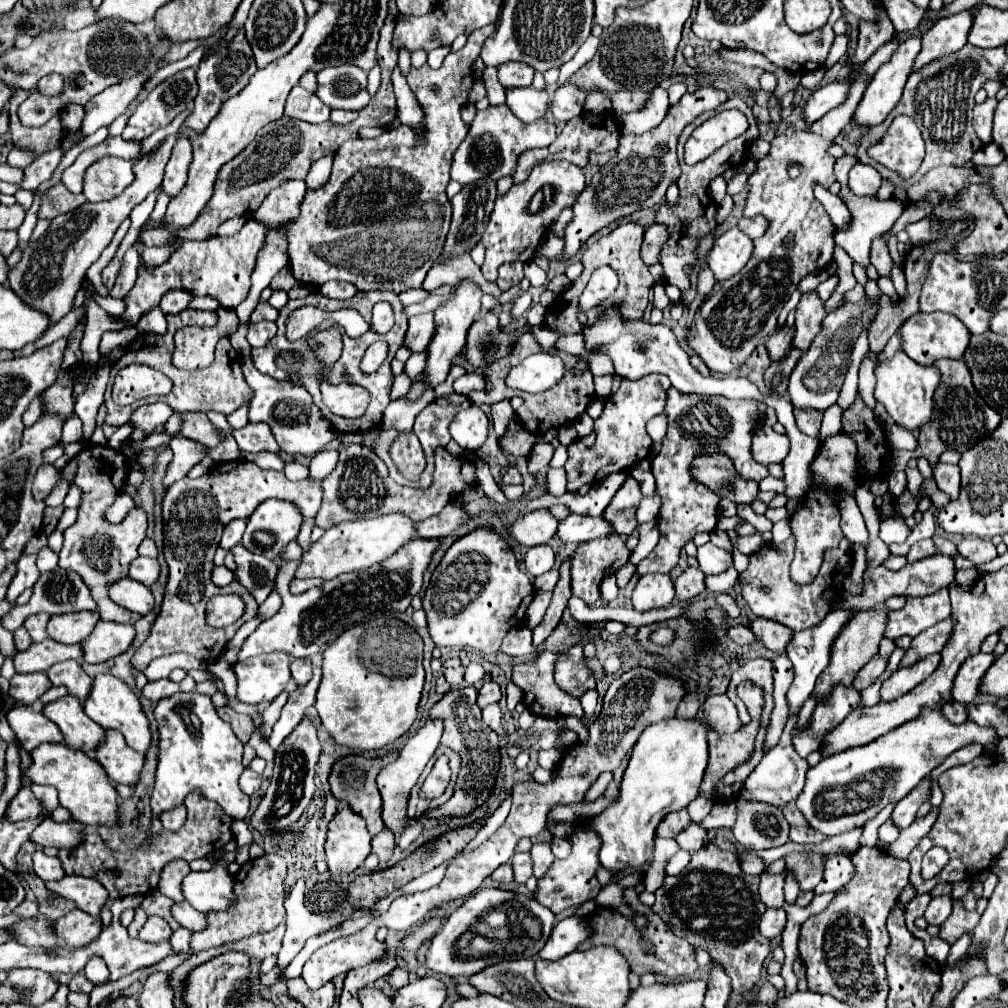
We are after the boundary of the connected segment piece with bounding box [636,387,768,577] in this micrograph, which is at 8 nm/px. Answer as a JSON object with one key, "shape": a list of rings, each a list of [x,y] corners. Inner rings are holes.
{"shape":[[[670,387],[664,413],[668,417],[668,433],[664,437],[660,453],[652,461],[656,489],[662,495],[662,509],[658,515],[660,541],[654,547],[654,551],[636,565],[638,577],[642,577],[644,573],[670,573],[672,567],[678,563],[682,547],[698,533],[712,533],[718,525],[716,513],[720,495],[694,479],[692,463],[696,457],[720,453],[730,457],[740,477],[752,481],[762,481],[764,477],[768,477],[768,469],[752,461],[750,455],[752,433],[760,425],[760,417],[756,415],[756,401],[728,399],[720,395],[684,395],[676,387]]]}

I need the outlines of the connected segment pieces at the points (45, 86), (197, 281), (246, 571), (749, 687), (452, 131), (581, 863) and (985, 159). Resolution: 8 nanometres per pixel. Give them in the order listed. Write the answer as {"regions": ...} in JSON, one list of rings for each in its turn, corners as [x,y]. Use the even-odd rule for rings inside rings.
{"regions":[[[[52,73],[52,75],[46,75],[38,81],[38,89],[44,93],[44,95],[58,95],[62,91],[62,77]]],[[[250,219],[240,229],[240,233],[236,233],[232,237],[216,235],[216,237],[204,239],[204,241],[184,241],[182,247],[164,265],[160,265],[156,269],[146,269],[140,265],[136,285],[124,297],[126,311],[122,317],[128,319],[130,325],[136,325],[136,321],[142,317],[142,313],[156,307],[160,303],[162,295],[168,289],[176,289],[176,287],[184,287],[184,289],[192,291],[194,295],[214,295],[222,301],[224,307],[230,307],[230,309],[238,307],[250,291],[250,275],[254,271],[256,255],[258,255],[260,247],[264,245],[264,237],[266,237],[266,227],[260,221]]],[[[244,545],[232,547],[234,559],[236,559],[236,581],[252,593],[258,605],[266,601],[270,591],[274,589],[274,579],[278,573],[278,563],[272,559],[266,559],[264,555],[250,553],[244,549]]],[[[746,681],[744,685],[740,685],[738,695],[742,695],[742,699],[744,699],[744,703],[746,703],[748,711],[750,711],[750,717],[752,717],[750,725],[760,723],[760,715],[762,715],[762,709],[764,709],[764,697],[762,697],[764,693],[762,693],[762,689],[758,685],[752,685],[752,683]]],[[[496,23],[484,25],[468,35],[468,43],[456,51],[448,53],[440,69],[422,67],[418,71],[410,69],[408,85],[426,113],[426,143],[416,143],[414,131],[408,125],[392,127],[374,139],[352,139],[338,149],[334,157],[334,167],[330,181],[318,191],[308,191],[300,217],[288,225],[288,257],[292,263],[294,277],[308,285],[320,287],[326,281],[340,279],[354,283],[360,291],[388,289],[402,293],[408,289],[418,289],[442,253],[442,245],[450,227],[450,201],[446,197],[446,185],[450,181],[452,155],[464,141],[470,125],[462,121],[462,107],[468,103],[468,93],[474,85],[472,65],[480,57],[484,39],[496,29]],[[438,85],[438,93],[430,93]]],[[[578,825],[576,833],[572,833],[572,837],[570,837],[570,843],[572,843],[570,857],[562,859],[562,861],[554,861],[550,871],[538,881],[538,893],[534,895],[534,899],[538,903],[542,903],[544,907],[548,907],[554,913],[560,913],[568,907],[582,905],[584,901],[594,899],[602,889],[602,885],[596,879],[596,871],[602,867],[598,861],[600,837],[596,837],[596,831],[588,829],[588,825]]],[[[992,142],[979,149],[972,157],[972,162],[976,166],[996,166],[1005,159],[1005,155],[1000,147]]]]}

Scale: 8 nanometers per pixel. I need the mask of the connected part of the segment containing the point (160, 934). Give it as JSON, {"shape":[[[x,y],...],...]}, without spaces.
{"shape":[[[148,917],[146,925],[138,933],[138,939],[148,941],[148,943],[160,943],[160,941],[170,939],[170,937],[172,937],[170,925],[160,917]]]}

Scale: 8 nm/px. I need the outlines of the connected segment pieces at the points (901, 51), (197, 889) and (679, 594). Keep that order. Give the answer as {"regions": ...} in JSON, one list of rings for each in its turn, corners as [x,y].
{"regions":[[[[912,35],[912,37],[908,37],[906,41],[902,41],[902,43],[898,45],[898,49],[896,49],[894,55],[890,57],[890,61],[886,61],[884,65],[880,65],[880,69],[874,73],[874,77],[872,77],[868,89],[864,91],[864,97],[862,97],[862,101],[858,103],[858,109],[856,109],[856,113],[854,113],[854,121],[856,121],[858,125],[862,125],[862,127],[878,125],[878,123],[882,123],[882,121],[890,115],[890,111],[898,105],[898,101],[900,101],[900,97],[902,97],[902,89],[904,89],[904,85],[906,85],[906,81],[908,81],[908,75],[912,73],[912,65],[914,65],[916,55],[920,53],[920,49],[922,49],[920,37],[918,37],[918,35]]],[[[226,855],[222,861],[216,863],[210,871],[192,871],[186,875],[182,883],[182,891],[186,901],[202,911],[224,911],[236,905],[236,893],[234,893],[234,879],[228,875],[224,865],[232,861],[234,855]]],[[[688,567],[674,583],[676,587],[676,599],[684,601],[684,599],[692,599],[696,595],[700,595],[706,585],[704,585],[704,573],[700,573],[700,569],[696,567]]]]}

